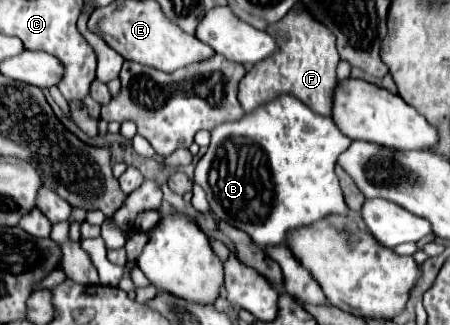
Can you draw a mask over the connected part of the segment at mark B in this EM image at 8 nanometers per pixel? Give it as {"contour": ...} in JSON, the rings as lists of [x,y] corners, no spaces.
{"contour":[[[279,95],[279,99],[273,99],[267,107],[259,107],[259,111],[251,111],[251,115],[211,131],[211,145],[195,165],[193,181],[207,193],[207,201],[217,219],[245,231],[259,247],[279,245],[293,227],[311,225],[331,213],[349,213],[339,179],[333,171],[339,153],[349,145],[351,139],[335,127],[331,117],[315,115],[293,95]]]}

